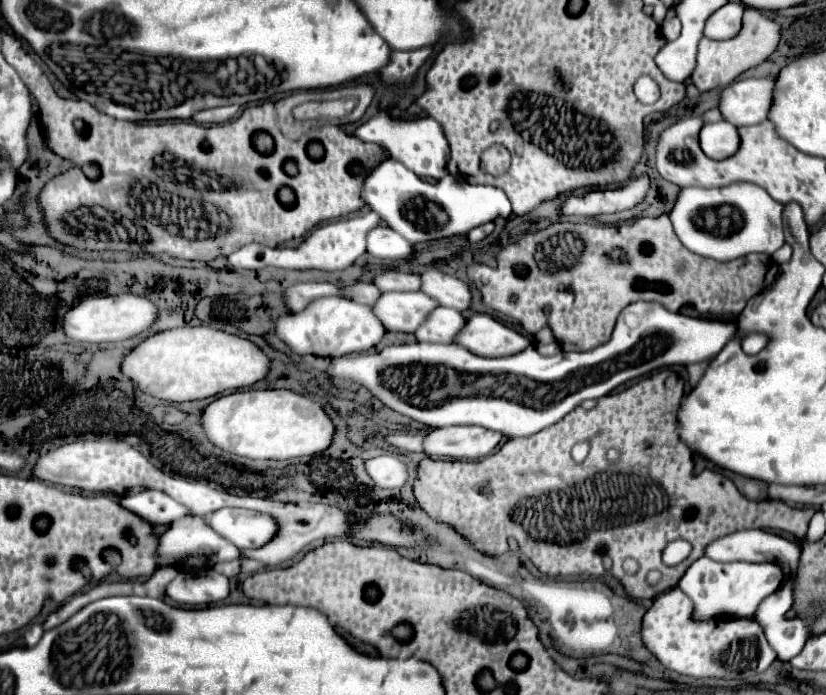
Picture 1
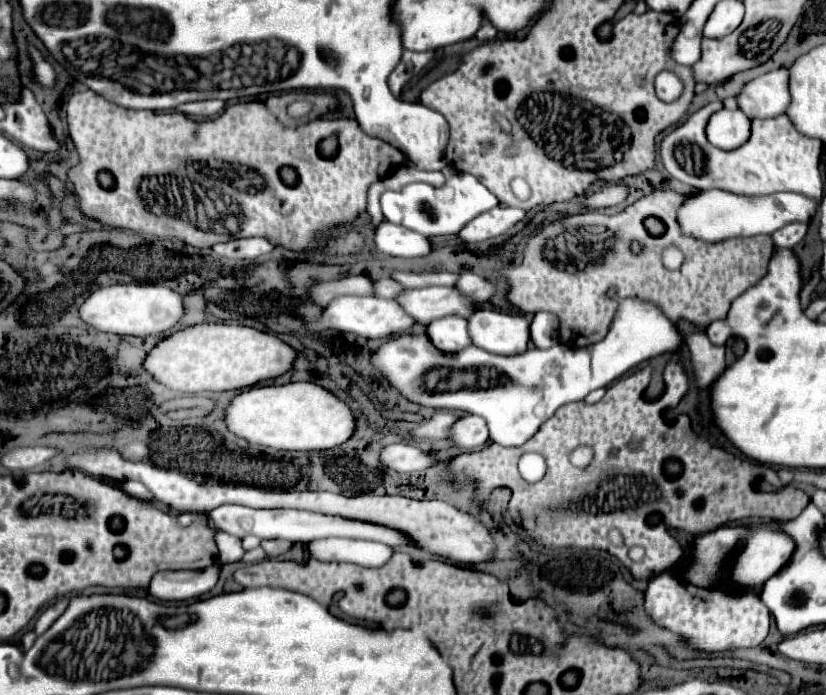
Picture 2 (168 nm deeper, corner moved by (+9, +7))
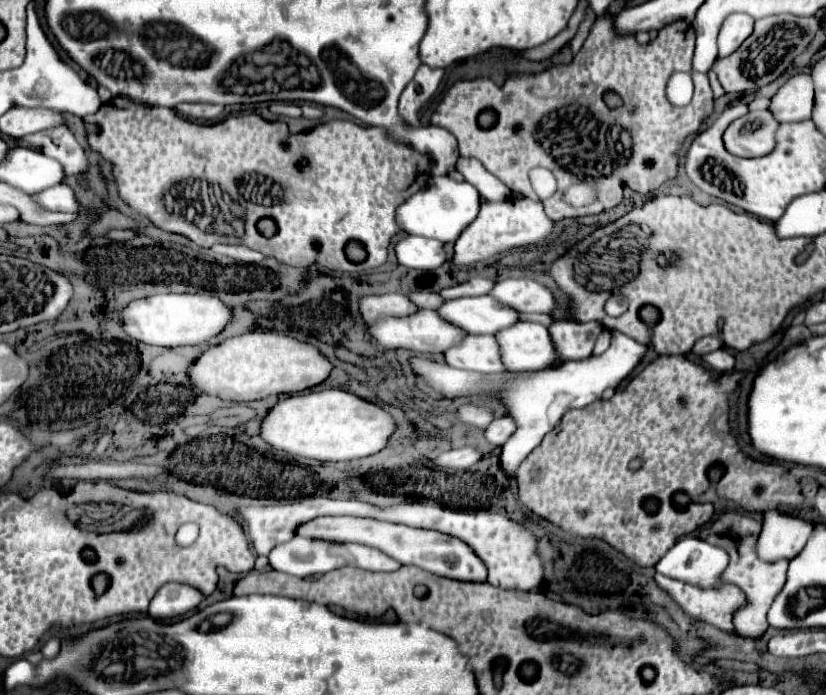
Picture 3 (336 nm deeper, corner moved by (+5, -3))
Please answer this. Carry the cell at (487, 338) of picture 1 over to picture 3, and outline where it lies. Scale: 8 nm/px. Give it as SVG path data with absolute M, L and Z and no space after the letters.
M519 321L515 323L515 327L507 327L499 331L497 339L503 351L503 365L507 367L507 371L541 371L541 369L547 369L559 363L559 355L555 351L553 339L545 325Z

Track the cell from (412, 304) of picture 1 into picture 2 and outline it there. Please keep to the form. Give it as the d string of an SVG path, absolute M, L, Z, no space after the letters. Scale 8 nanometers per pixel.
M451 287L405 289L395 297L395 301L409 317L413 317L421 325L427 325L447 313L469 317L477 307L473 301L467 301L467 297L459 295Z

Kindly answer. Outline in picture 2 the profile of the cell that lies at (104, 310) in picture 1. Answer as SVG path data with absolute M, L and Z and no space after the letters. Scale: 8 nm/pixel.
M121 283L95 289L79 307L79 319L97 331L117 335L157 335L171 329L183 313L181 295L157 283Z

